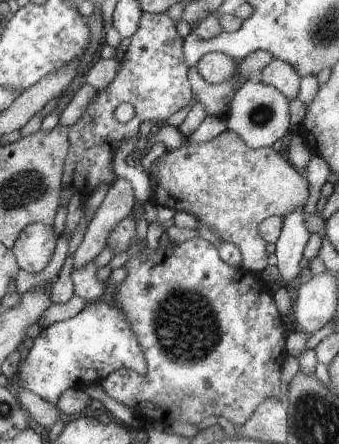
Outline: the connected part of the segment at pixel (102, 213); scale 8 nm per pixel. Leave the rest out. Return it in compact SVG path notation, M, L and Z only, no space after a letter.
M122 177L114 178L102 202L93 212L81 243L74 251L72 268L82 267L100 253L113 227L130 215L133 203L134 194L130 183Z

